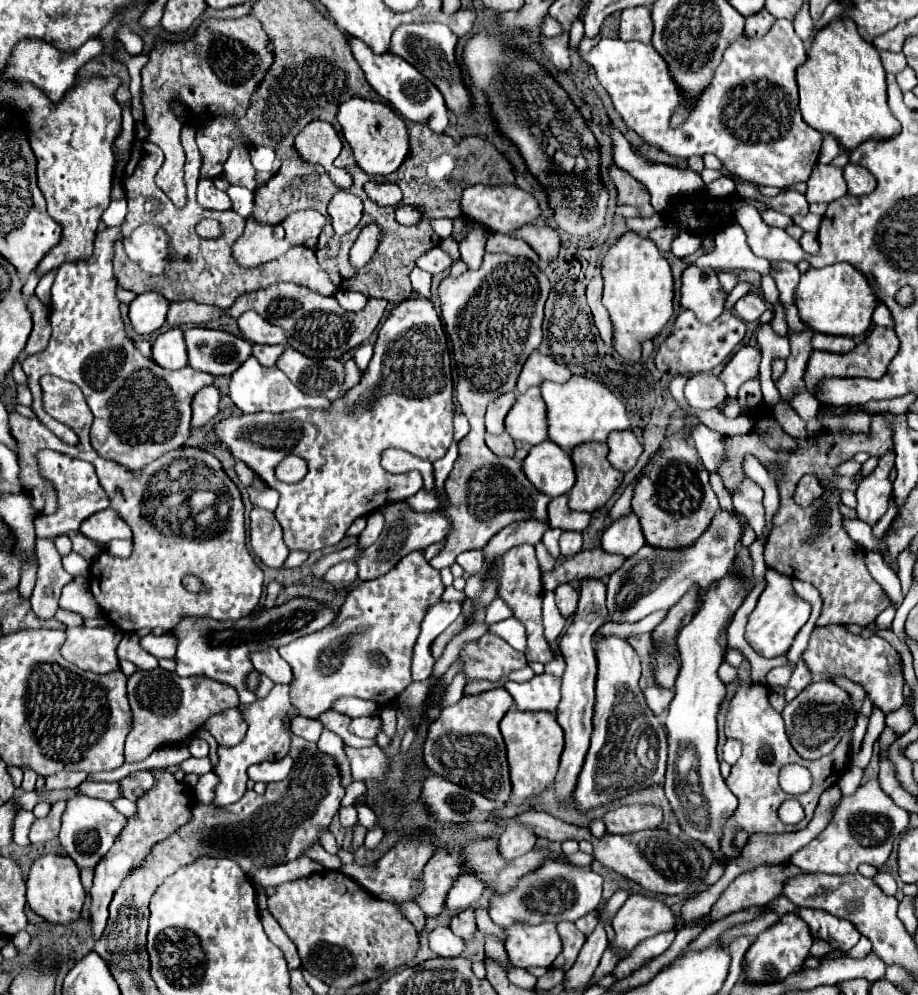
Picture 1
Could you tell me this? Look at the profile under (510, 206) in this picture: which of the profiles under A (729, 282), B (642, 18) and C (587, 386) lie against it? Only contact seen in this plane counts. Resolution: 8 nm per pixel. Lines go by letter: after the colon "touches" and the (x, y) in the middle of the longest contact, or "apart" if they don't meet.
A: apart
B: apart
C: apart

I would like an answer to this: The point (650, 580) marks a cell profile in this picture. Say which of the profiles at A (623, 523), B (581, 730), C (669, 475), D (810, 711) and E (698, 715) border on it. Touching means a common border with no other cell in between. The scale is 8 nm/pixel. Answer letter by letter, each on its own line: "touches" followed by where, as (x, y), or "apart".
A: touches (635, 553)
B: touches (605, 603)
C: touches (687, 547)
D: apart
E: touches (726, 572)

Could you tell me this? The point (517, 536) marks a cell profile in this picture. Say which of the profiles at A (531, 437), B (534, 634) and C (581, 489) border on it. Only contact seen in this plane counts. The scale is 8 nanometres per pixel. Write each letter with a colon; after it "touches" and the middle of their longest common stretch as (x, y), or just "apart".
A: apart
B: touches (515, 546)
C: apart

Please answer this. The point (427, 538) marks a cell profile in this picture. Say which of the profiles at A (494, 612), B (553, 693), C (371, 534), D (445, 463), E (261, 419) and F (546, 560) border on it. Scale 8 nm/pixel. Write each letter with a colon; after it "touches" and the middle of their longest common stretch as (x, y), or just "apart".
A: apart
B: apart
C: touches (380, 532)
D: touches (445, 518)
E: touches (393, 502)
F: apart

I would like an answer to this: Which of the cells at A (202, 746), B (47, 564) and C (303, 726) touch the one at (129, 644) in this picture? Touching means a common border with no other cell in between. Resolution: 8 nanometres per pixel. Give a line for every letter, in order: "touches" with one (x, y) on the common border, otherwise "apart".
A: apart
B: apart
C: apart

